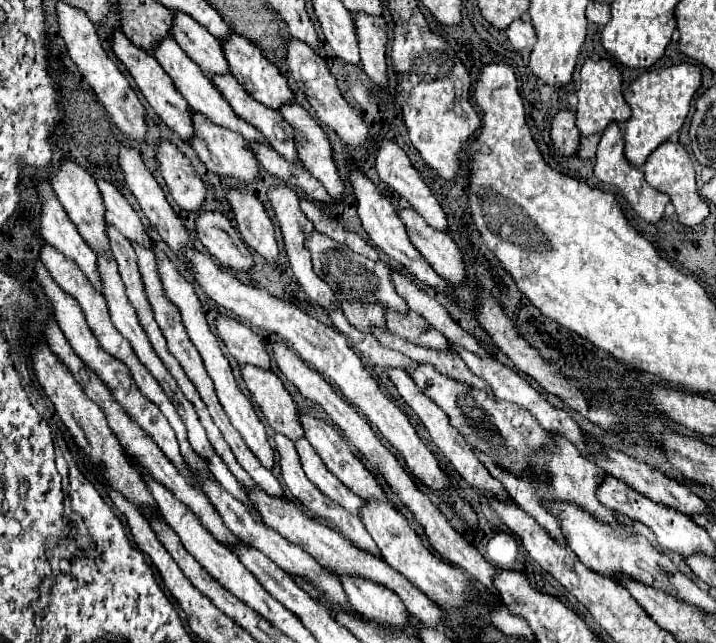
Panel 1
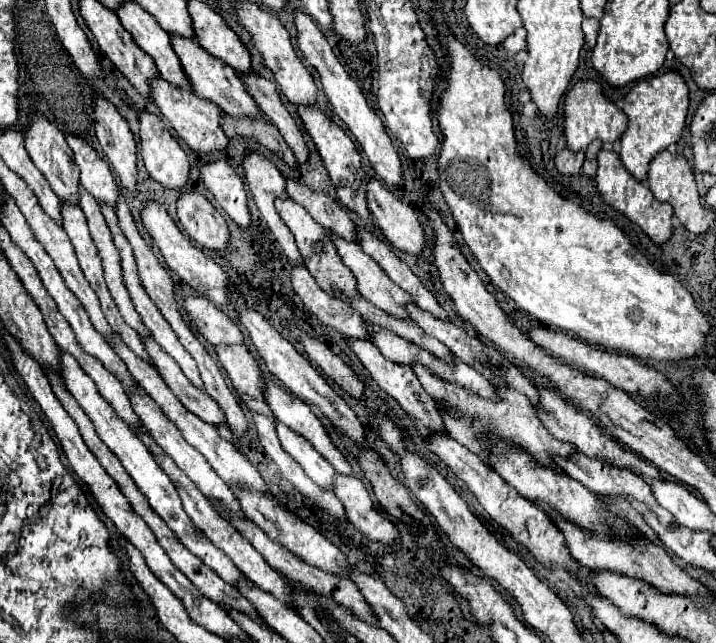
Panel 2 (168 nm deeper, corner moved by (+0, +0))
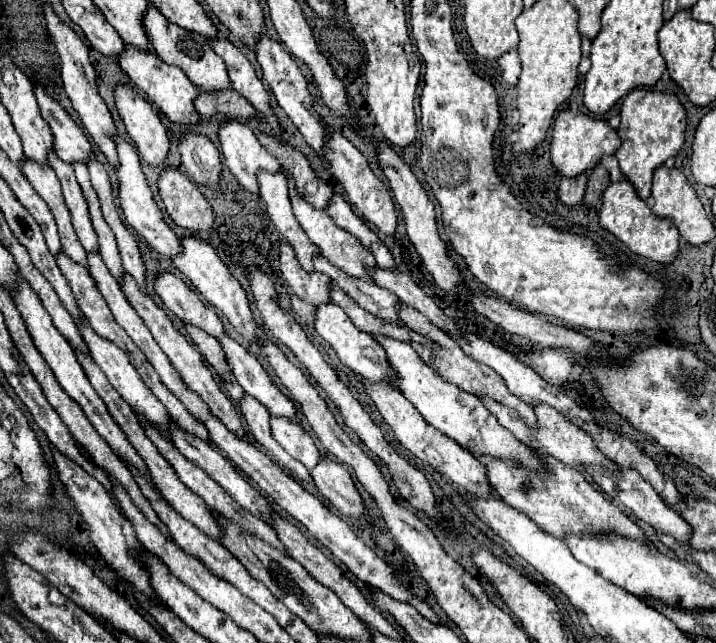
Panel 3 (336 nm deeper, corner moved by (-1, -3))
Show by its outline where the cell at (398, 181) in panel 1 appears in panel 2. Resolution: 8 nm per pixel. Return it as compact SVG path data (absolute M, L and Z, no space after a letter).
M295 13L295 27L299 31L299 51L301 55L307 59L307 63L311 67L315 67L319 71L323 89L335 109L335 113L345 121L345 125L349 127L349 131L355 135L355 139L359 141L359 145L363 147L363 151L369 157L371 167L375 169L377 177L389 185L389 187L403 187L403 169L401 169L401 159L393 147L391 137L387 135L383 121L379 119L379 115L369 107L363 91L359 89L359 85L349 77L349 73L345 71L345 67L341 65L339 57L335 55L335 51L331 49L331 45L327 43L327 39L323 37L323 33L319 31L319 27L311 21L311 17L307 17L305 13Z

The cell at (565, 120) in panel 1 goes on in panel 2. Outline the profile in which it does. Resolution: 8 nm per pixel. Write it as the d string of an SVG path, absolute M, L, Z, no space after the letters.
M563 147L555 155L555 167L563 175L575 175L575 173L579 173L581 165L583 165L583 153L581 151L573 153L569 147Z

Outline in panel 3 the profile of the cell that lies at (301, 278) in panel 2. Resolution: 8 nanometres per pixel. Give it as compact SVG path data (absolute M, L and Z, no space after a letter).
M280 238L280 272L284 276L284 280L288 282L288 286L294 290L294 294L304 300L314 304L322 304L324 300L330 302L330 278L324 276L322 272L306 272L304 268L300 268L292 246Z

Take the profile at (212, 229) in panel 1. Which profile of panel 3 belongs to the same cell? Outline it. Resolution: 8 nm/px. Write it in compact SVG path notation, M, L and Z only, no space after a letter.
M164 166L158 176L158 194L168 216L188 232L198 234L198 230L210 230L214 224L210 202L178 168Z

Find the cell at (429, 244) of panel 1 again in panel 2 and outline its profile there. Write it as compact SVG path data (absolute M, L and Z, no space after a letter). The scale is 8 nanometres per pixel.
M369 179L367 185L369 209L375 215L383 237L389 239L389 243L399 251L405 251L409 255L421 255L427 247L427 239L423 225L419 223L417 211L411 205L399 201L377 179Z

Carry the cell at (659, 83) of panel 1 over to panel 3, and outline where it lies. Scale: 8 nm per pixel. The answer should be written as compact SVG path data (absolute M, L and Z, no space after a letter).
M634 90L630 92L620 108L620 126L618 136L622 146L616 150L620 172L634 186L636 194L642 200L648 200L652 174L668 158L676 156L684 144L686 112L674 94L664 94L656 90Z

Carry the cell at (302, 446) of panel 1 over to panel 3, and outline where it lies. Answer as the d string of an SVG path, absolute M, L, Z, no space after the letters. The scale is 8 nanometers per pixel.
M270 416L270 428L274 440L296 460L300 460L306 468L312 468L316 460L320 460L320 452L312 440L312 436L298 424L288 418Z

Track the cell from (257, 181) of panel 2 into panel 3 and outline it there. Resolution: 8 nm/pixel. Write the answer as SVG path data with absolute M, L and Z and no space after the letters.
M240 120L222 122L218 128L220 152L224 164L238 178L248 192L258 192L256 172L266 168L268 172L280 170L278 160L258 142L254 132Z

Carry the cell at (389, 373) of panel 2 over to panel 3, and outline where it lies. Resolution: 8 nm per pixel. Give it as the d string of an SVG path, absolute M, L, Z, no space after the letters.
M318 304L316 306L316 320L314 320L314 328L316 332L336 350L340 362L348 368L352 368L356 374L364 376L366 380L384 380L384 352L380 352L380 348L376 348L376 342L362 330L358 330L350 318L346 316L346 312L332 304Z

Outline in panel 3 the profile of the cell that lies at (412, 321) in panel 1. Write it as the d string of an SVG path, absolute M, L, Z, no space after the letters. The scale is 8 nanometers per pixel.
M288 176L288 196L292 202L292 210L300 222L300 226L304 228L304 232L310 236L310 240L320 248L320 252L332 262L336 264L340 270L352 274L352 276L364 276L364 280L368 280L368 268L374 268L374 256L360 244L360 240L356 236L352 236L350 232L342 230L340 226L334 224L334 220L326 214L326 210L316 210L312 204L308 204L298 192L296 186L292 184L292 178Z

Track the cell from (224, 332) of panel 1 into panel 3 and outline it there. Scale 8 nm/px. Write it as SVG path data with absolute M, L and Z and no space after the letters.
M172 272L156 274L154 292L158 294L160 302L182 322L198 326L212 336L220 336L220 332L224 332L218 314L210 310L210 306L206 306L202 298L192 288L188 288L180 276Z

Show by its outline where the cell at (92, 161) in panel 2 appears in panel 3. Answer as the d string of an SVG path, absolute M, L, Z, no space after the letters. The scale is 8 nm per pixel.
M34 84L34 94L38 100L40 114L44 116L46 124L50 126L50 132L54 136L54 152L68 164L72 160L82 160L82 164L86 164L88 156L92 154L92 146L90 146L88 138L84 136L82 128L46 92L44 86Z

